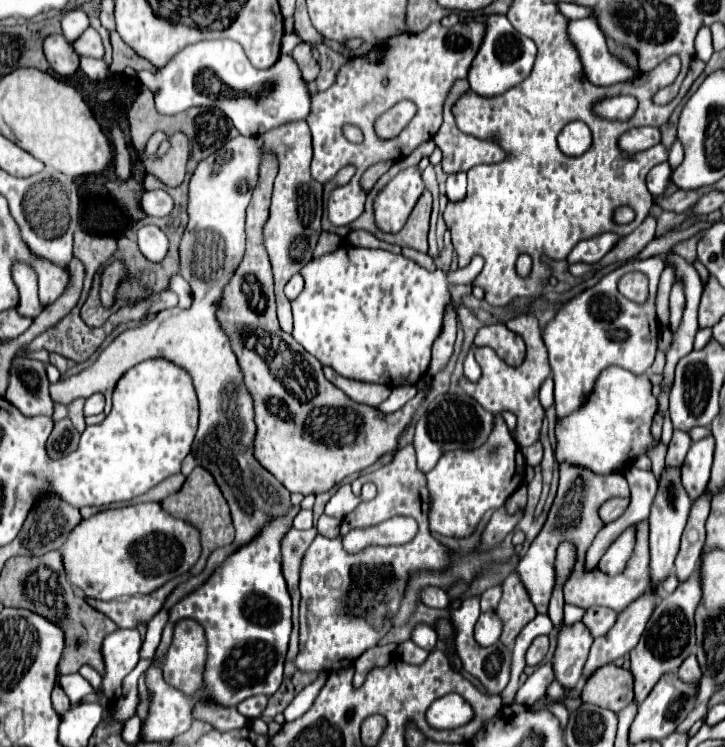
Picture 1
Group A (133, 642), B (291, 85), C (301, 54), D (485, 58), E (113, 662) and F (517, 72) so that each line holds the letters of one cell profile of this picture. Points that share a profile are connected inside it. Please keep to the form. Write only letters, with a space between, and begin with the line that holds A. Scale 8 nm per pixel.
A E
B
C
D F

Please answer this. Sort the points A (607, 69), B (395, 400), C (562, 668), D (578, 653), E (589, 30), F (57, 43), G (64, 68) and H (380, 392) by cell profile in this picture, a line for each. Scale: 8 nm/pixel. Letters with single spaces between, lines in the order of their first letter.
A E
B
C D
F G
H

